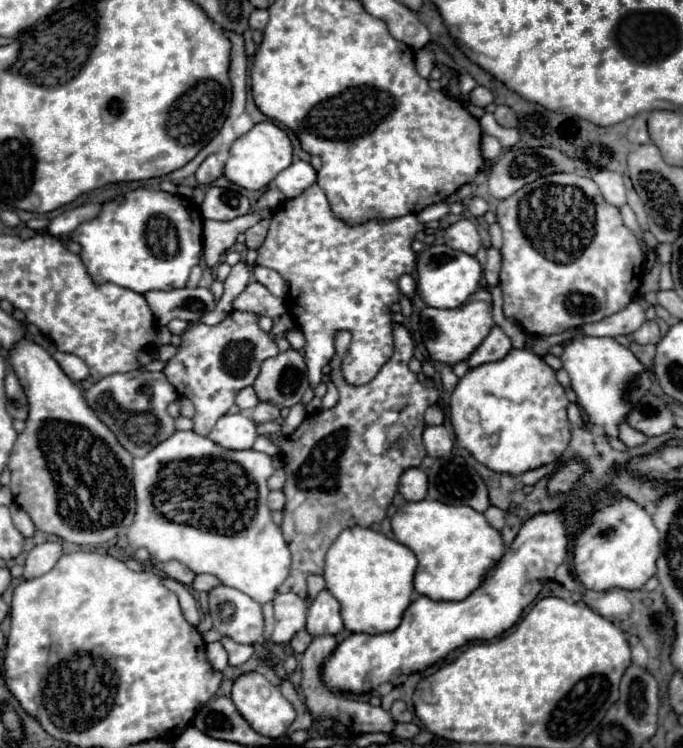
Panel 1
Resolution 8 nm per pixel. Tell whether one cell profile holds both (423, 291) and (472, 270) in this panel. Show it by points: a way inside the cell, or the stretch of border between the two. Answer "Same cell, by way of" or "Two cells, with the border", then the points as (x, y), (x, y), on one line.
Same cell, by way of (434, 294), (454, 282), (462, 282)

